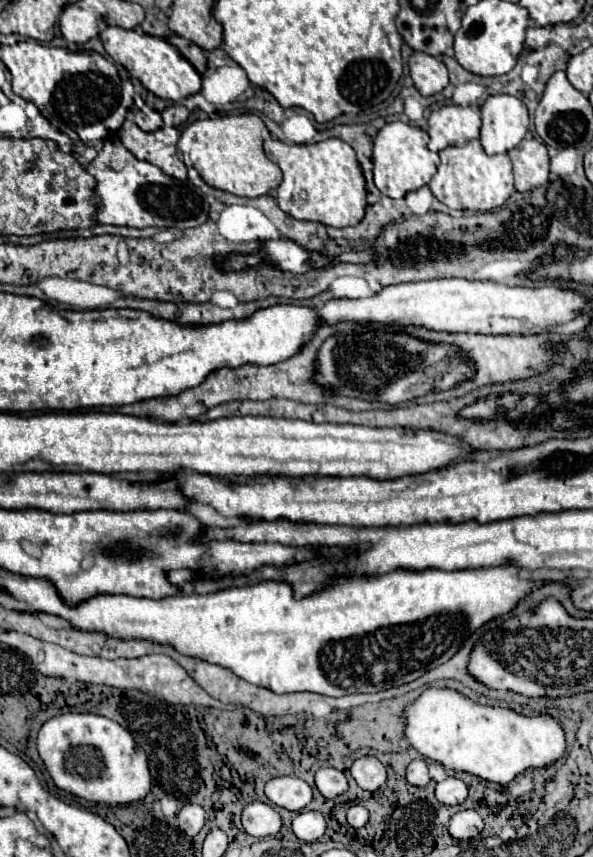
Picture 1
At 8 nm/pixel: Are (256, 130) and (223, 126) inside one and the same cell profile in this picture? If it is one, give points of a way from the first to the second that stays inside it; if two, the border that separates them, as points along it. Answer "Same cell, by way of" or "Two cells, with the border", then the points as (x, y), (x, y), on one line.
Same cell, by way of (239, 132)

